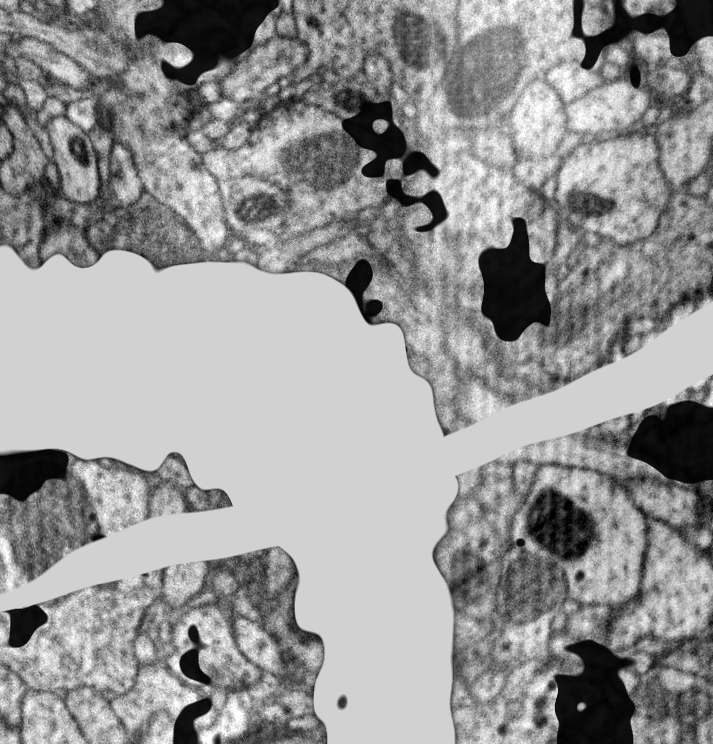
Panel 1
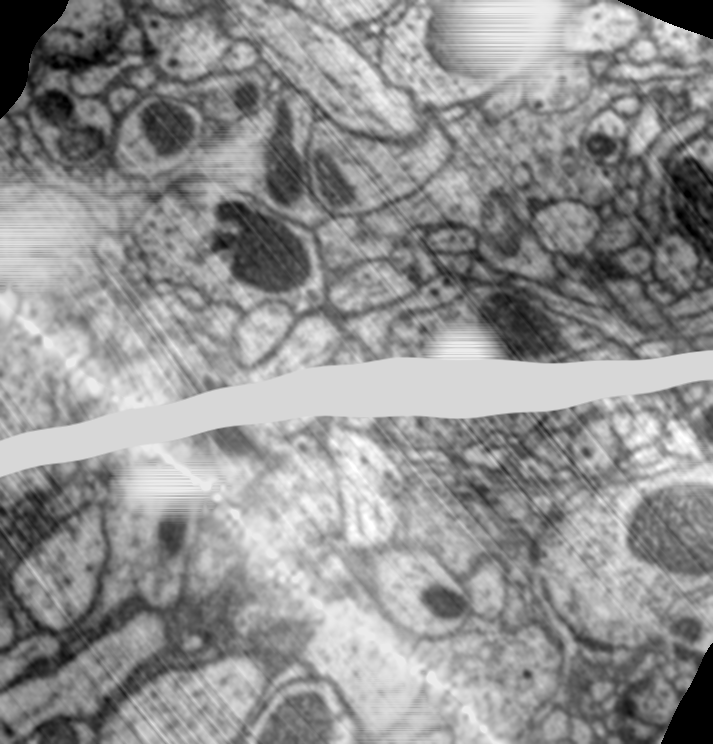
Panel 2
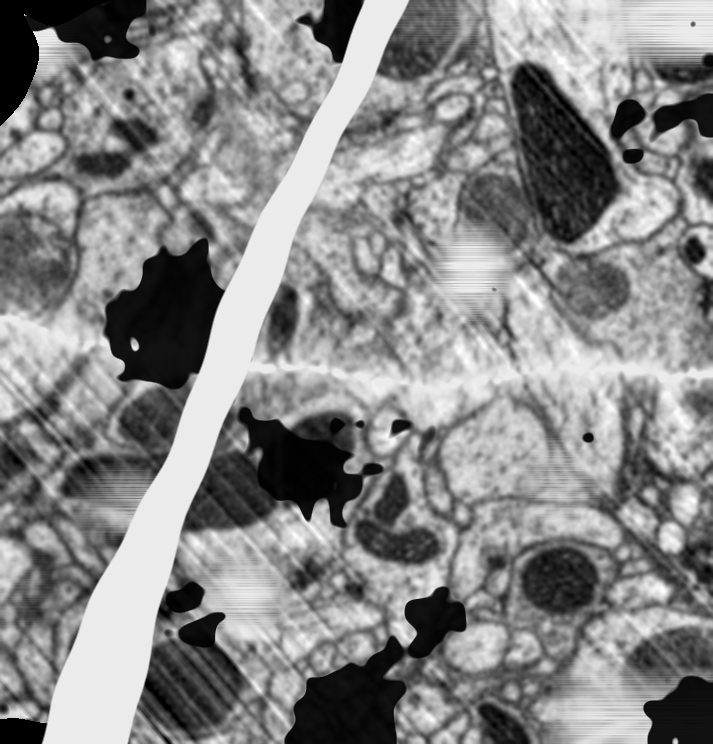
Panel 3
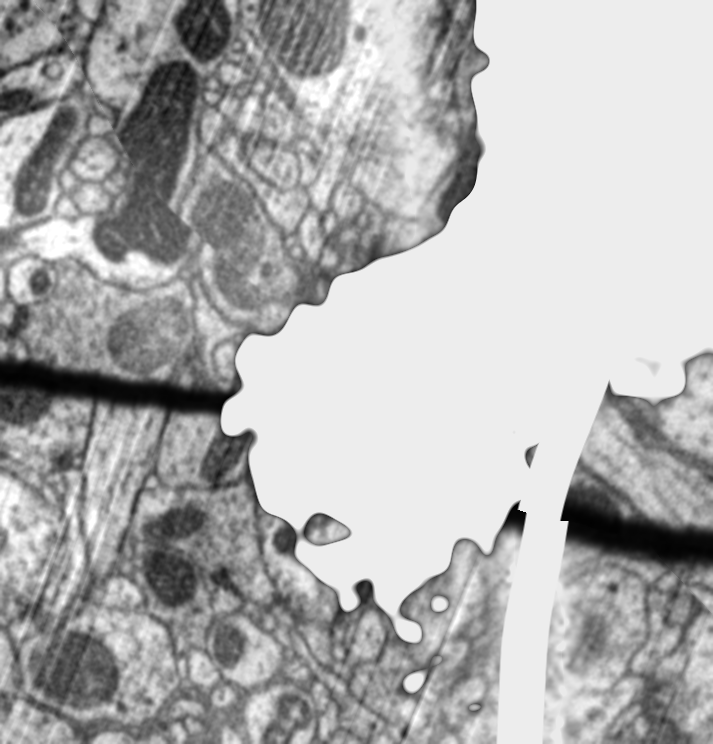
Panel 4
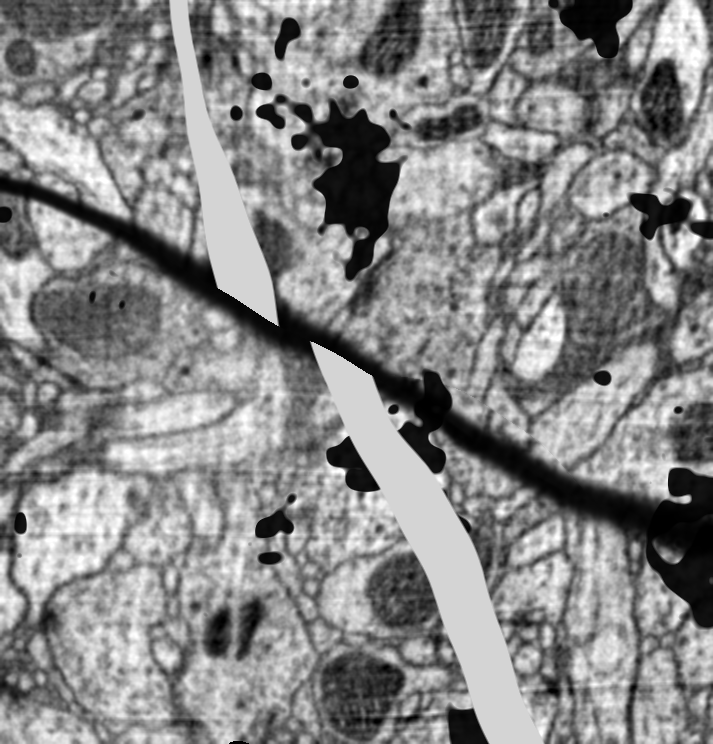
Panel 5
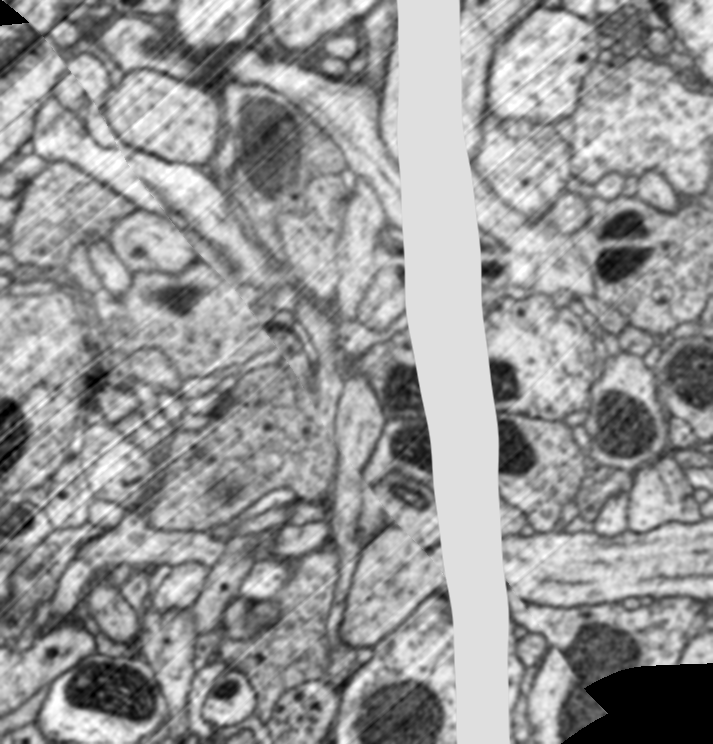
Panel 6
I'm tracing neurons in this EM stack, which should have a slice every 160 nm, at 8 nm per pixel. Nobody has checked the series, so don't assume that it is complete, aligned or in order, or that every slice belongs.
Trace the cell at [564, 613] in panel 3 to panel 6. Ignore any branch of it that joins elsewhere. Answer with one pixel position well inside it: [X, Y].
[597, 485]

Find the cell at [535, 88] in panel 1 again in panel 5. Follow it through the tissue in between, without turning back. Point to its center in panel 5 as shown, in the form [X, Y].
[164, 229]

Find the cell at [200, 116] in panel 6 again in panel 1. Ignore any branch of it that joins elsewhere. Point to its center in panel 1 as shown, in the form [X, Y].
[616, 186]

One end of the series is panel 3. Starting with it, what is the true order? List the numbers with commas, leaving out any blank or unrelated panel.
3, 4, 2, 6, 5, 1

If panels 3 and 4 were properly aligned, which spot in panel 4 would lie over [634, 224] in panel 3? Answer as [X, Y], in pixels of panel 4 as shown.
[94, 256]

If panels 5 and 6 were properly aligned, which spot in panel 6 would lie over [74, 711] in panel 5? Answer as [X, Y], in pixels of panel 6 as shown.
[706, 80]

